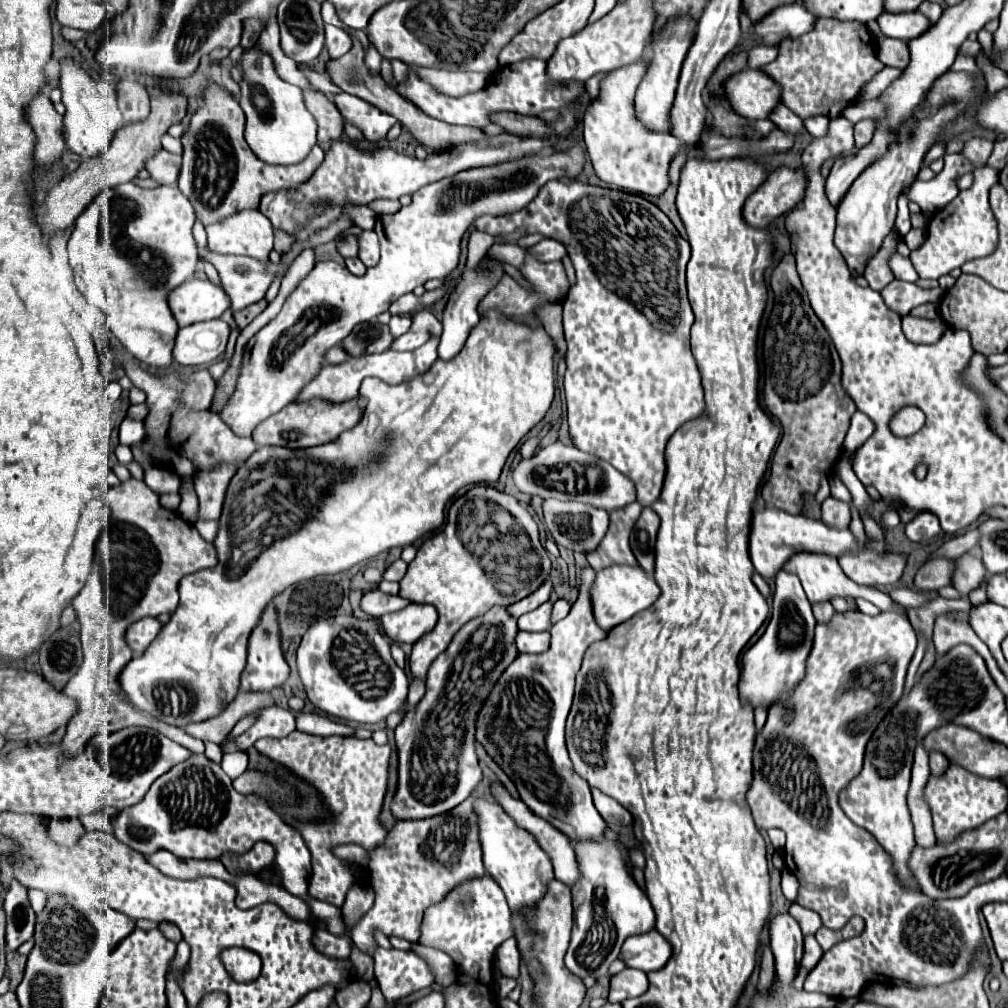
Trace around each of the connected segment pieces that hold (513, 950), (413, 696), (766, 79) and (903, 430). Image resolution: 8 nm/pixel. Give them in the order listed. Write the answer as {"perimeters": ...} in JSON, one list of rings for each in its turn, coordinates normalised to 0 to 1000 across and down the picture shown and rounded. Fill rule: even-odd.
{"perimeters":[[[[511,930],[503,932],[495,941],[491,949],[491,957],[497,961],[501,969],[515,969],[515,941]]],[[[408,674],[408,680],[406,680],[406,699],[410,701],[410,699],[414,699],[416,695],[418,695],[418,691],[420,691],[420,688],[422,688],[422,678],[418,676],[418,678],[412,678],[410,674]]],[[[739,68],[721,80],[721,98],[729,112],[745,120],[761,118],[775,104],[775,86],[757,70]]],[[[908,404],[894,406],[884,416],[884,428],[890,434],[908,432],[908,430],[912,430],[912,426],[916,426],[916,422],[918,422],[918,410],[914,406],[908,406]]]]}

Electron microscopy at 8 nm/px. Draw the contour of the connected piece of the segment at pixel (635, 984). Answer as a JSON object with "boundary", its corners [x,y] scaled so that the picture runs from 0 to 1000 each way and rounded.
{"boundary":[[[618,961],[614,967],[606,969],[606,983],[604,983],[604,993],[606,995],[616,995],[622,989],[634,989],[644,981],[644,971],[642,965],[634,961]]]}

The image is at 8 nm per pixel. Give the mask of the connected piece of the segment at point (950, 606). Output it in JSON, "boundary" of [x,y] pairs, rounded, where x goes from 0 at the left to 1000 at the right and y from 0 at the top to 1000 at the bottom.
{"boundary":[[[928,592],[924,598],[920,598],[914,604],[902,604],[904,620],[908,622],[908,628],[910,628],[912,638],[910,638],[910,646],[908,646],[908,650],[906,650],[900,665],[897,680],[898,688],[902,688],[909,678],[910,662],[912,662],[912,658],[916,655],[916,650],[918,650],[920,642],[926,636],[926,616],[928,616],[928,612],[932,608],[939,608],[939,606],[961,606],[963,602],[965,600],[963,600],[963,596],[959,592],[953,592],[949,596]]]}

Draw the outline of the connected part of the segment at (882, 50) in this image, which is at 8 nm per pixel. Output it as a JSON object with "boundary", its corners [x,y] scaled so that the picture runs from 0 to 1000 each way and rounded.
{"boundary":[[[872,39],[870,41],[870,57],[880,66],[892,66],[898,68],[902,63],[902,49],[898,41],[892,39]]]}

